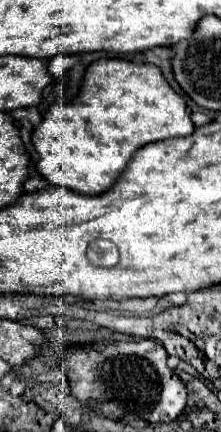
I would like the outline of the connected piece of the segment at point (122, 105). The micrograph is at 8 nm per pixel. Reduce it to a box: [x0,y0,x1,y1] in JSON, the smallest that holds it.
[32,59,194,195]

